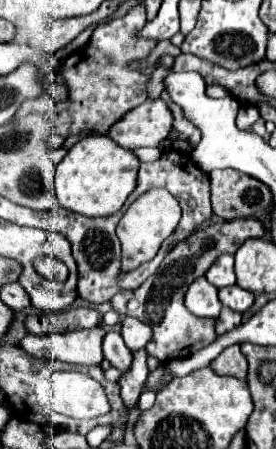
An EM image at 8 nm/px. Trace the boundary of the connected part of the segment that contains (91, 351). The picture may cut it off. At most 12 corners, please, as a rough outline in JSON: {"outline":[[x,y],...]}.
{"outline":[[106,330],[26,334],[34,358],[100,366]]}

